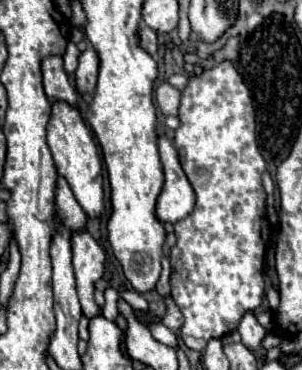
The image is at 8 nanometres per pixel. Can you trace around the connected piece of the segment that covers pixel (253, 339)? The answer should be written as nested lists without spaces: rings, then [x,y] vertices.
[[[248,312],[248,314],[244,314],[244,318],[242,318],[240,326],[238,326],[238,334],[242,338],[242,344],[248,350],[254,352],[254,350],[260,348],[260,344],[264,340],[264,336],[268,334],[268,330],[258,324],[258,320],[256,320],[256,316],[252,312]]]

